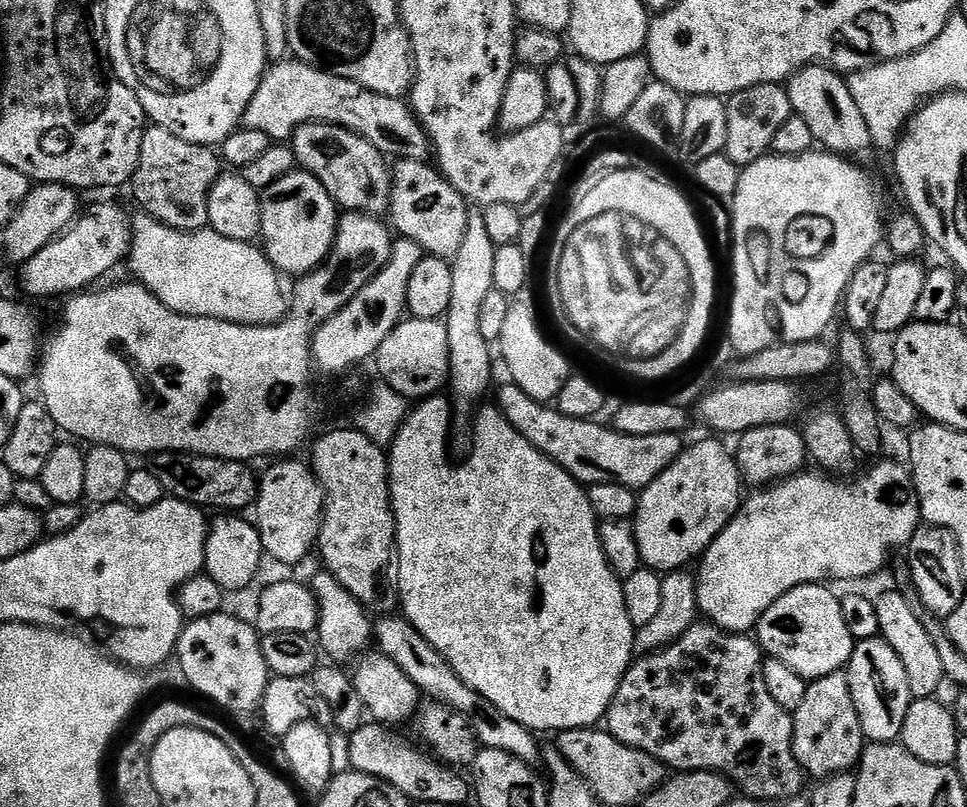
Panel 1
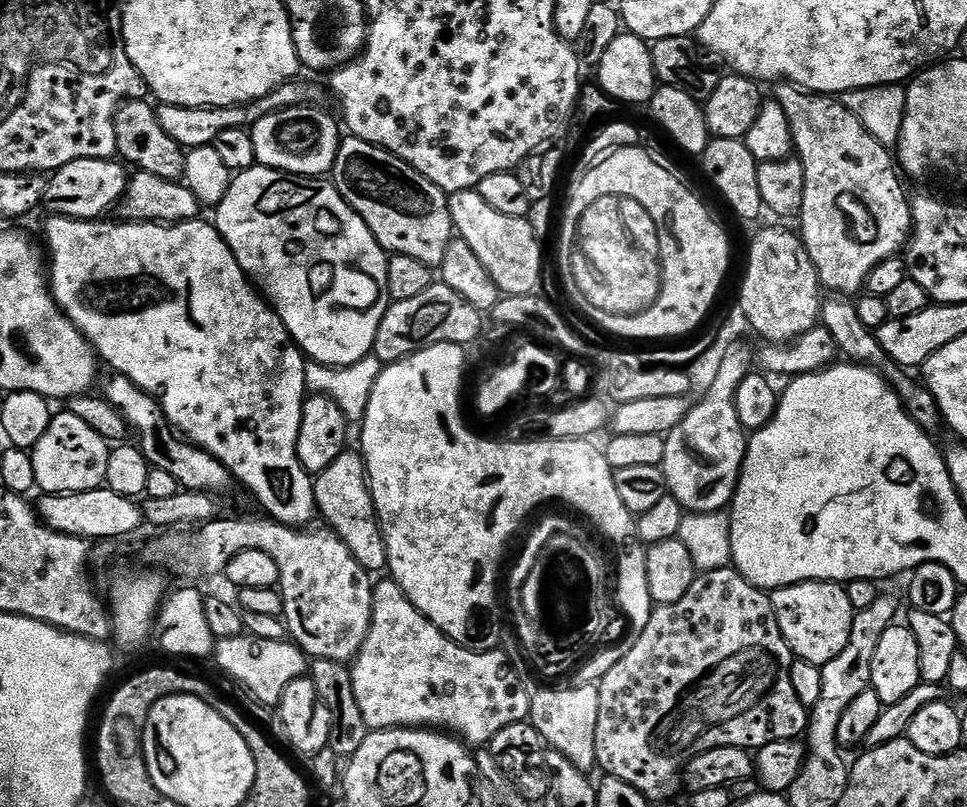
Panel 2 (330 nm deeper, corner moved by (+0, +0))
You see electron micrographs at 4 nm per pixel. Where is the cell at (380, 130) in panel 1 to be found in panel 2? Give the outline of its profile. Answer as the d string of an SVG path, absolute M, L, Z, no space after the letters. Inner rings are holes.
M289 82L278 86L278 90L266 94L266 98L255 100L253 104L246 104L238 108L183 108L173 104L160 104L156 108L156 117L162 126L162 130L166 130L166 134L170 134L170 138L174 138L174 142L178 142L181 148L185 150L201 148L207 144L212 144L214 138L218 138L218 134L222 134L222 130L248 128L272 112L282 112L286 108L319 105L320 99L324 96L323 90L316 84L300 83Z

